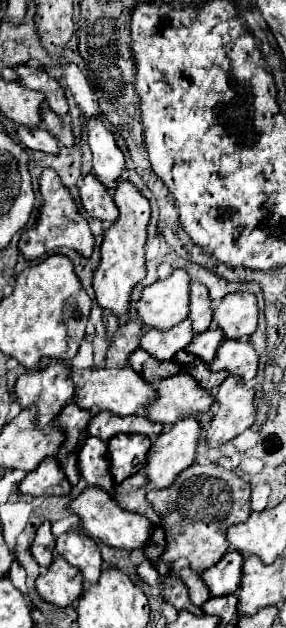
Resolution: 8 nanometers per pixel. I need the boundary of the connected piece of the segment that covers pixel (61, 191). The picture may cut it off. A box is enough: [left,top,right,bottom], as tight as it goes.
[18,169,94,259]

